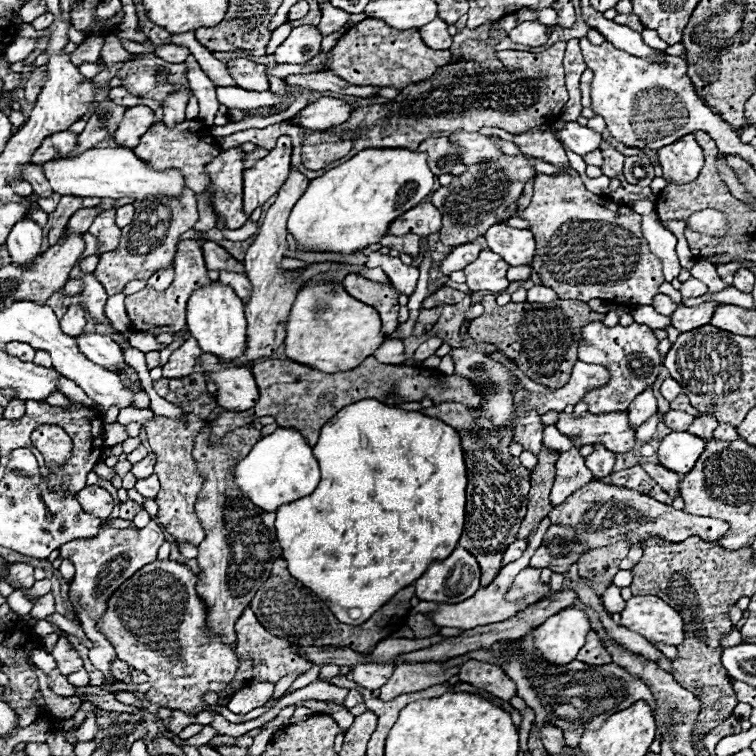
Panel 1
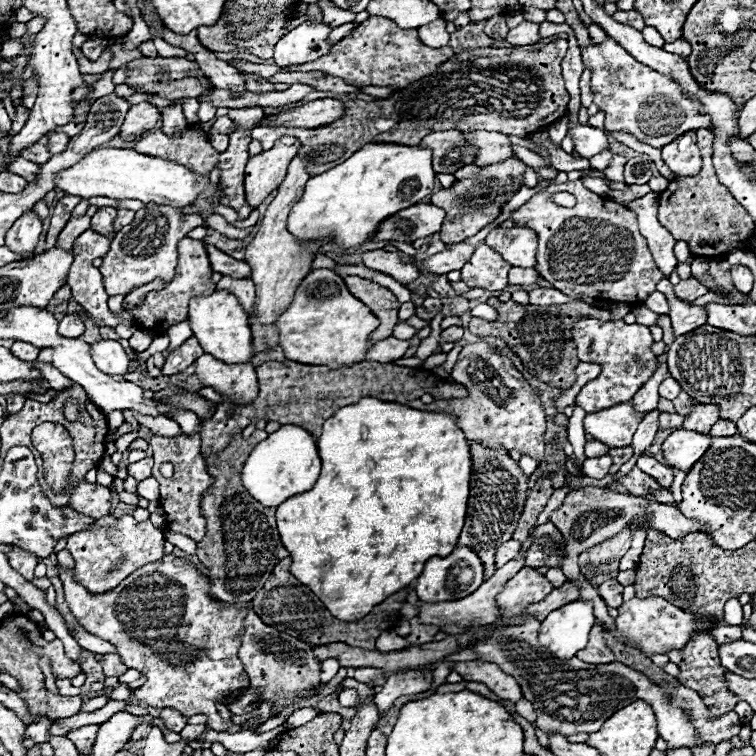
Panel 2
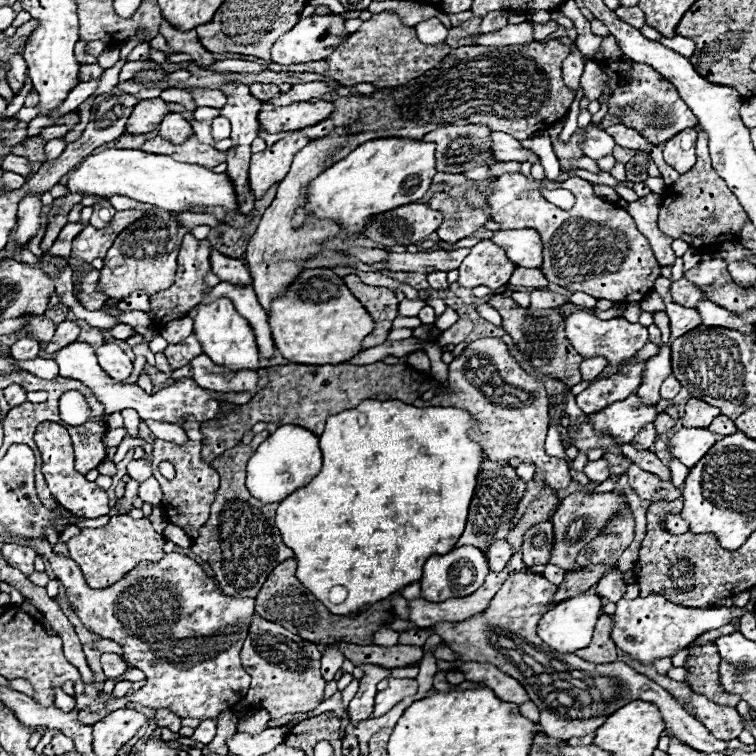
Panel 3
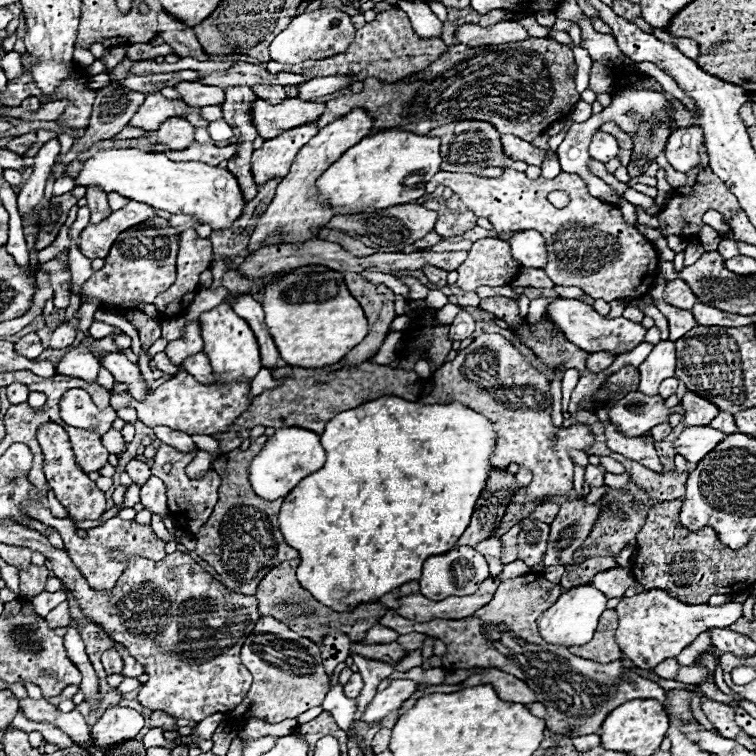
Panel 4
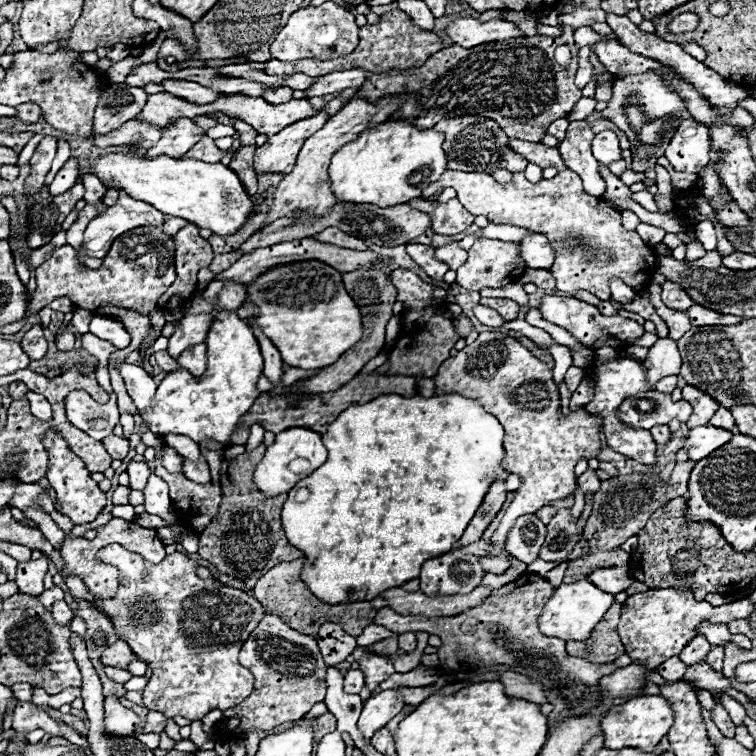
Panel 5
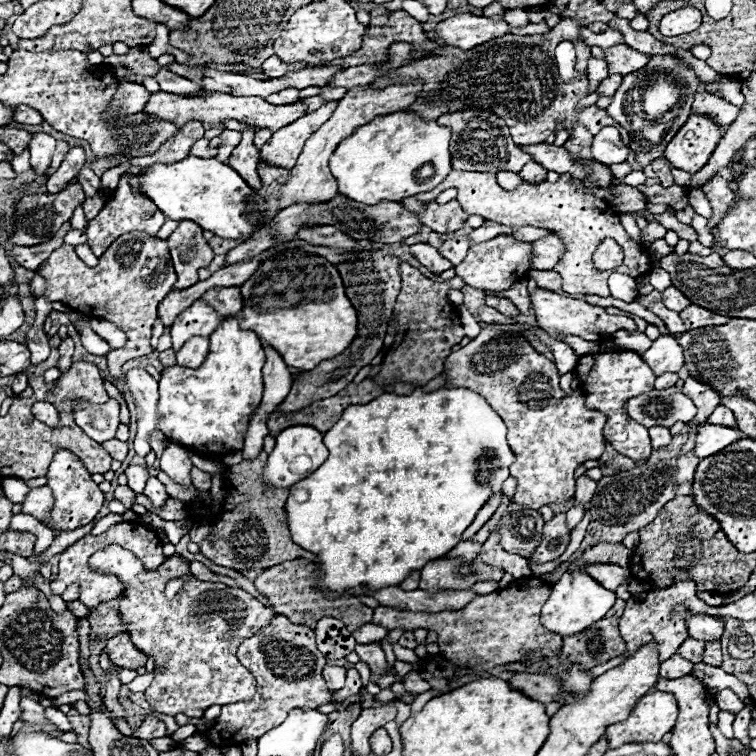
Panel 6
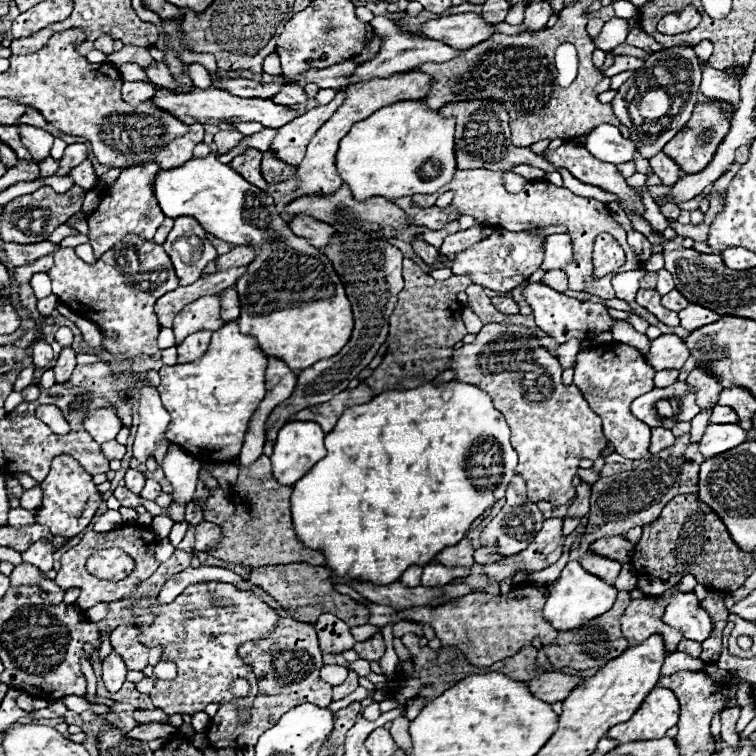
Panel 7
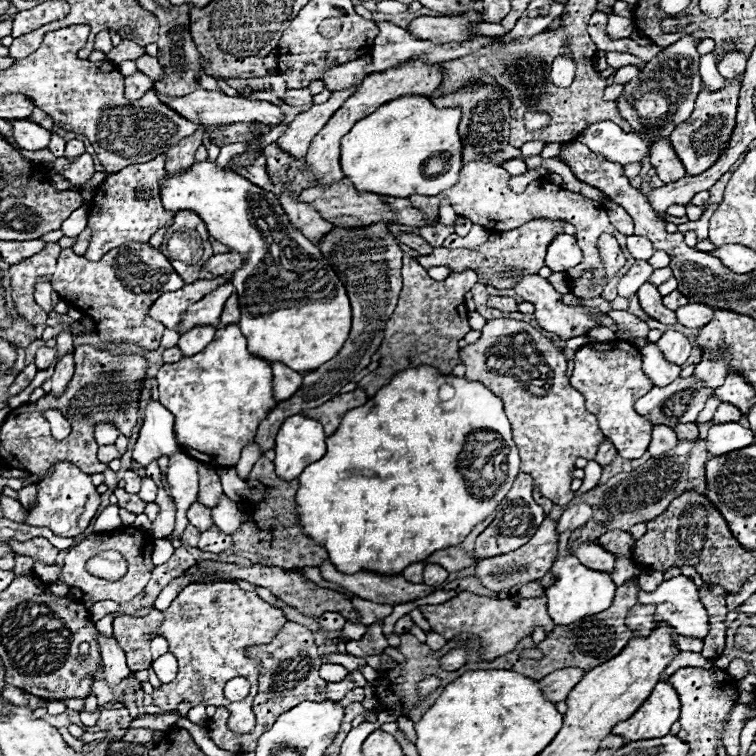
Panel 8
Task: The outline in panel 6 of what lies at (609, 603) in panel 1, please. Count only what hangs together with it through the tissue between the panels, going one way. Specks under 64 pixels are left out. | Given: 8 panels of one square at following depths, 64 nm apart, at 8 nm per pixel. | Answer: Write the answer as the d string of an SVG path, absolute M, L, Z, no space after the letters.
M592 564L586 568L586 572L598 584L604 584L604 588L612 588L612 592L616 592L618 586L628 582L628 570L616 564Z

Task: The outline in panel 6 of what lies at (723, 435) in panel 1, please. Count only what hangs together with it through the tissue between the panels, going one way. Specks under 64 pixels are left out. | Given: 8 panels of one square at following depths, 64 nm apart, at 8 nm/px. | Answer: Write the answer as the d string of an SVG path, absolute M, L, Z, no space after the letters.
M720 404L720 406L712 412L712 416L708 418L708 424L736 424L736 420L734 420L732 410L728 410L726 406Z

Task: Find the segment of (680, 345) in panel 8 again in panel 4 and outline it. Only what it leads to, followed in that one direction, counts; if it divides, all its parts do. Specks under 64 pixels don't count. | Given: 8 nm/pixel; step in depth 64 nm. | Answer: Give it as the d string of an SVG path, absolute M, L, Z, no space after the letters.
M662 340L660 344L656 344L650 356L638 366L638 370L640 370L638 390L644 392L646 396L656 396L660 380L674 376L674 370L676 370L674 342Z

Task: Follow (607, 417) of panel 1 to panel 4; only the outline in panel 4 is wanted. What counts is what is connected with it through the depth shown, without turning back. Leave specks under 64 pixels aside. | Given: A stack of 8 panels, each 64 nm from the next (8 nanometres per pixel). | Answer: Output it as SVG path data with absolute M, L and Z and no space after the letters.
M628 392L622 400L618 400L610 410L610 422L616 424L618 432L626 436L642 436L652 426L668 420L670 410L684 416L682 406L664 408L664 400L660 396L644 396L642 392Z

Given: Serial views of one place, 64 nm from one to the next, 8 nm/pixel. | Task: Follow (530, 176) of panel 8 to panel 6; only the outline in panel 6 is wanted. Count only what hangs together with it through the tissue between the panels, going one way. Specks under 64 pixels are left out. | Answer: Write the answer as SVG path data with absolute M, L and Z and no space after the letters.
M498 172L496 178L498 178L498 184L502 188L506 188L506 190L512 190L512 188L516 188L522 182L520 176L518 174L512 174L512 172Z

